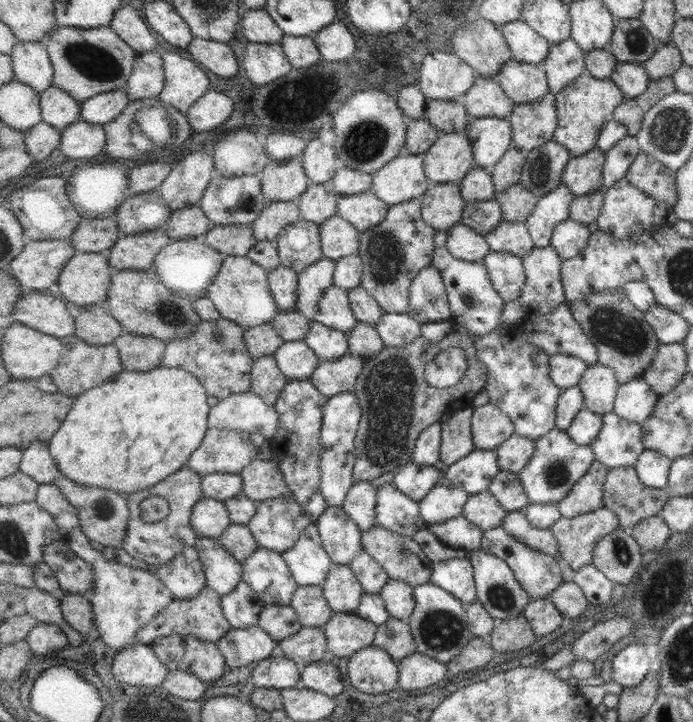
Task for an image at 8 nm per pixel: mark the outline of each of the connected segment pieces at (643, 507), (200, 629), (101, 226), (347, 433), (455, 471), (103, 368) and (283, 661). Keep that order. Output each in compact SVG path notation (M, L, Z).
M636 465L610 469L604 485L605 498L604 506L614 510L620 518L620 526L631 530L646 518L658 515L659 511L664 510L671 495L669 491L661 488L651 488L643 484L638 475Z
M208 585L195 598L175 599L163 612L160 612L153 620L150 620L144 628L138 632L136 643L150 645L161 636L173 636L182 634L191 635L209 642L218 642L233 628L224 615L222 607L223 597Z
M115 218L84 219L69 239L77 252L109 252L121 238L120 226Z
M349 391L349 392L343 392L340 395L335 395L330 397L328 400L328 403L324 406L324 426L322 427L322 433L321 433L321 440L322 445L324 448L322 448L322 457L321 457L321 463L319 463L319 470L321 470L321 488L322 492L324 494L325 500L328 501L328 506L344 506L345 499L347 498L349 489L357 482L356 476L355 476L355 468L357 466L357 455L355 452L355 439L358 435L358 428L360 427L361 421L362 421L362 415L363 415L363 408L360 405L359 399L357 398L357 395L355 392Z
M476 449L456 464L449 465L445 477L450 485L474 495L487 491L500 472L495 450Z
M71 336L63 340L64 352L61 355L60 363L53 371L52 375L54 383L58 386L58 390L66 395L74 398L80 394L99 387L113 379L115 379L125 368L123 366L119 349L113 342L111 344L96 346L87 344L77 336Z
M278 652L256 664L251 681L256 687L289 689L301 686L300 666Z

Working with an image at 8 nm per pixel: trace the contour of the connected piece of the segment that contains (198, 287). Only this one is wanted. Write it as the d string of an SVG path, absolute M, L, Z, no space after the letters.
M177 239L156 257L154 269L160 279L176 293L185 290L189 294L195 294L195 292L205 292L213 284L227 258L228 256L223 252L217 251L206 243L201 244L195 239Z

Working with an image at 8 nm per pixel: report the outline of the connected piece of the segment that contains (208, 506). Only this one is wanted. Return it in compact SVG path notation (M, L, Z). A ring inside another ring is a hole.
M203 497L192 512L192 527L200 537L217 539L231 526L232 519L224 501Z

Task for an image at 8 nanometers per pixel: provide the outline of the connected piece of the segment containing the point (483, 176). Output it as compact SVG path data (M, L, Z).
M475 164L460 184L462 197L469 203L496 199L497 193L491 170Z

